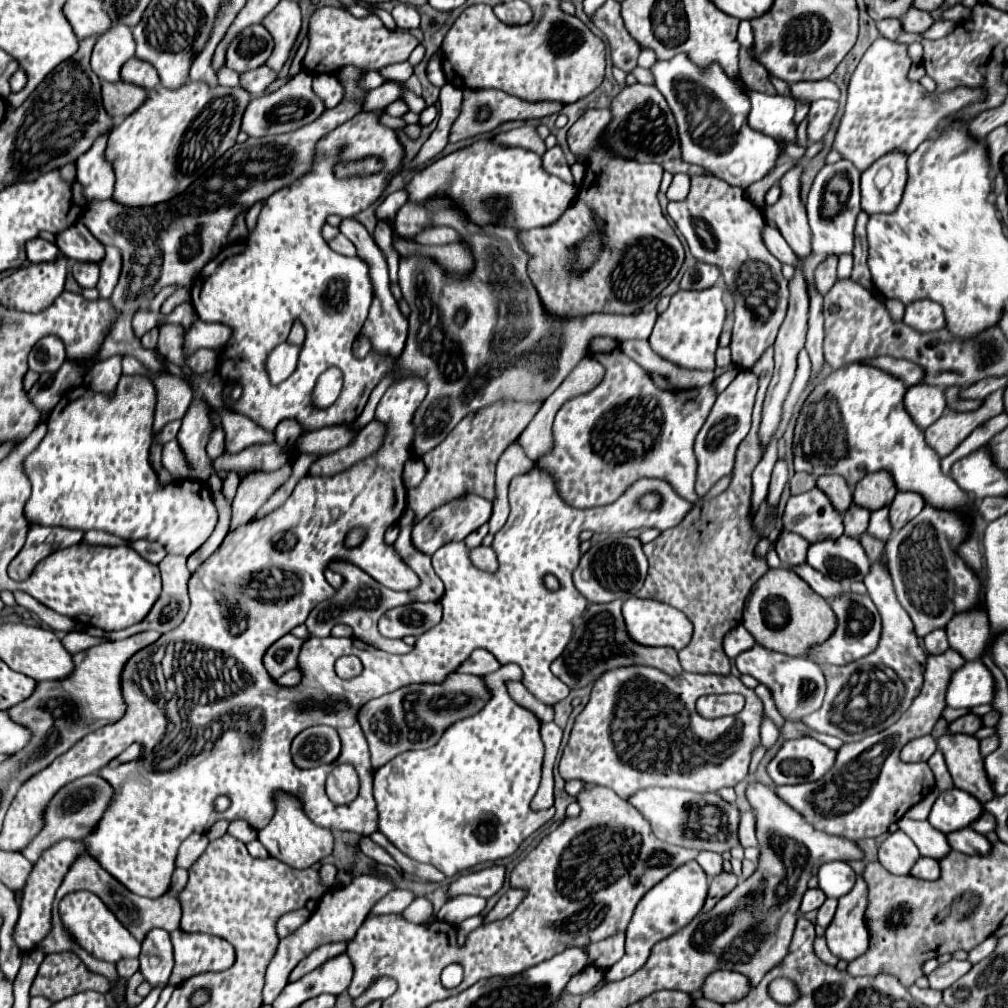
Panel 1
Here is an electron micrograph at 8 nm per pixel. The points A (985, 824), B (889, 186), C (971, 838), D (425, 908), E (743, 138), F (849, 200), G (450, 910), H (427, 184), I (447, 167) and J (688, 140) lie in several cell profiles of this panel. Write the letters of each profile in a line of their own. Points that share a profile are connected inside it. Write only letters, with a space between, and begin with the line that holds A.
A
B
C
D
E J
F
G
H I

